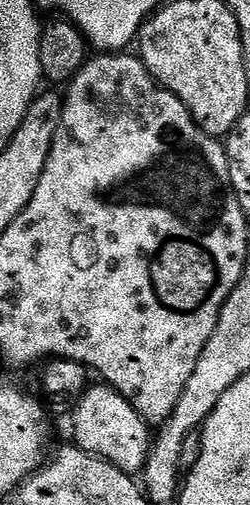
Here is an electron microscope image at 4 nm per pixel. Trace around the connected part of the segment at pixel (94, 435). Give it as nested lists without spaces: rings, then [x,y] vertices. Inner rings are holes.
[[[109,385],[101,386],[91,386],[82,392],[78,406],[72,412],[73,442],[82,450],[87,451],[89,455],[107,459],[125,475],[137,476],[137,471],[139,474],[145,468],[146,459],[150,455],[151,428],[142,420],[140,413],[136,413],[136,409],[132,409],[132,405],[120,392],[115,391]]]

